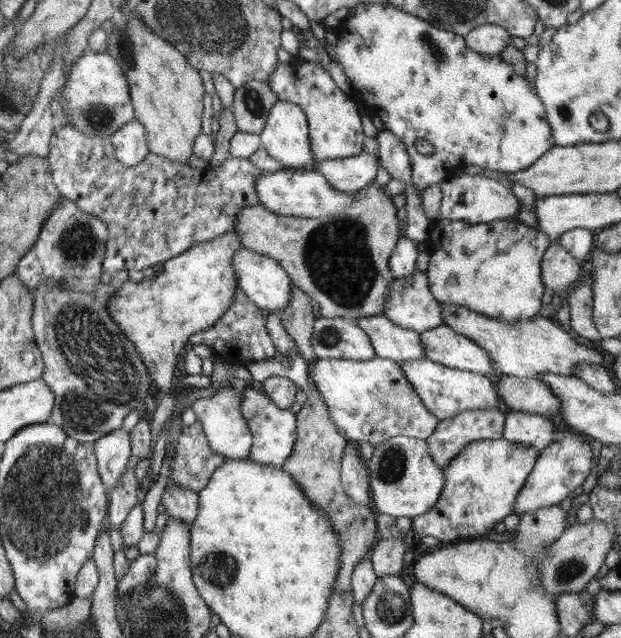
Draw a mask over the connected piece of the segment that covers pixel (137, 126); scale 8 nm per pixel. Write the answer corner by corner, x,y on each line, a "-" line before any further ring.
136,119
122,125
111,136
115,157
126,167
135,167
149,153
147,134
142,123

